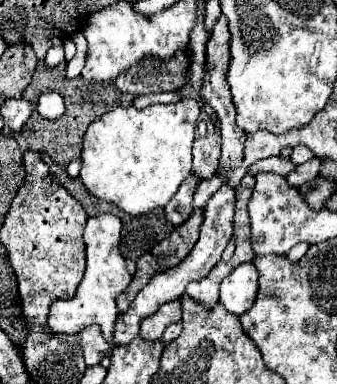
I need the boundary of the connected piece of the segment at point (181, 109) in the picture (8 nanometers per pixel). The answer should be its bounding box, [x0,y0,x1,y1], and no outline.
[81,100,199,216]

